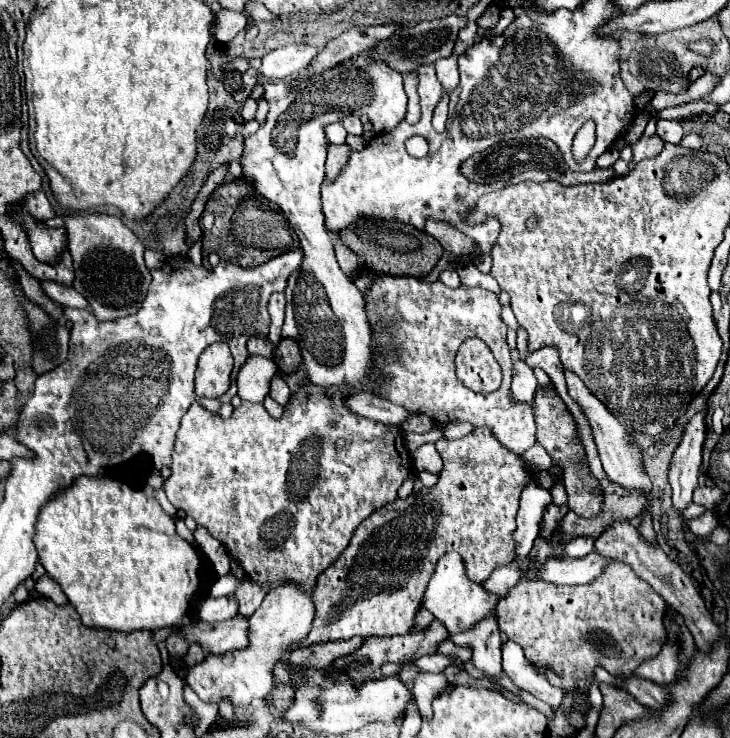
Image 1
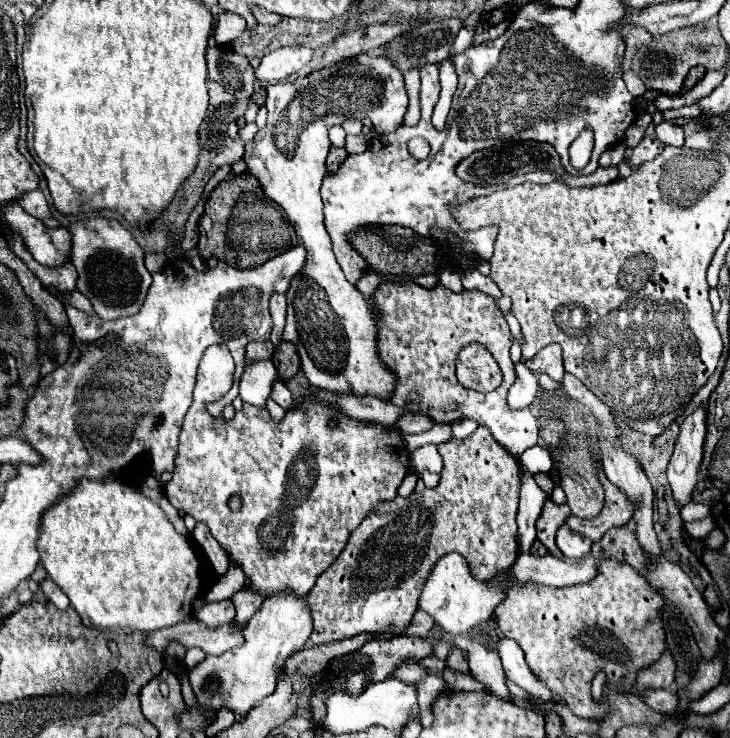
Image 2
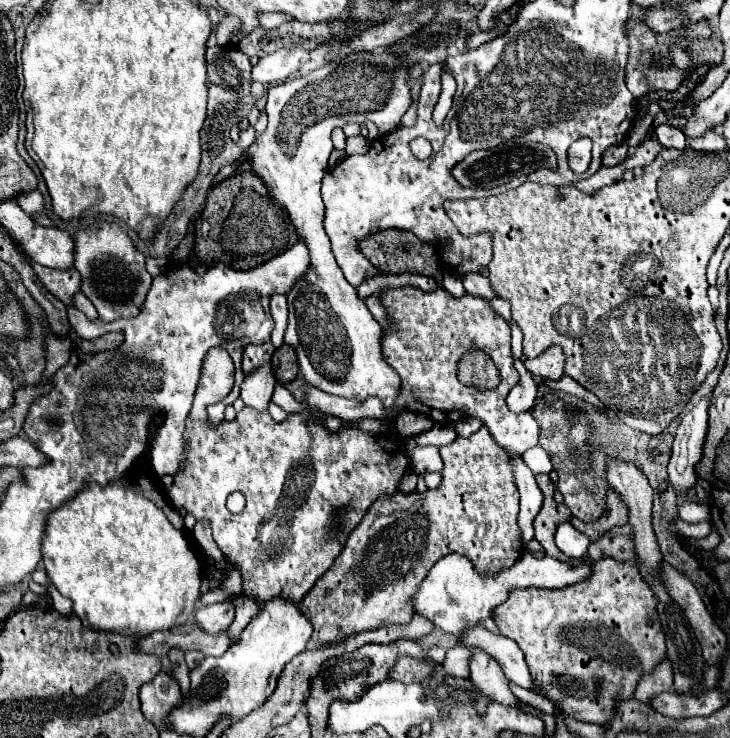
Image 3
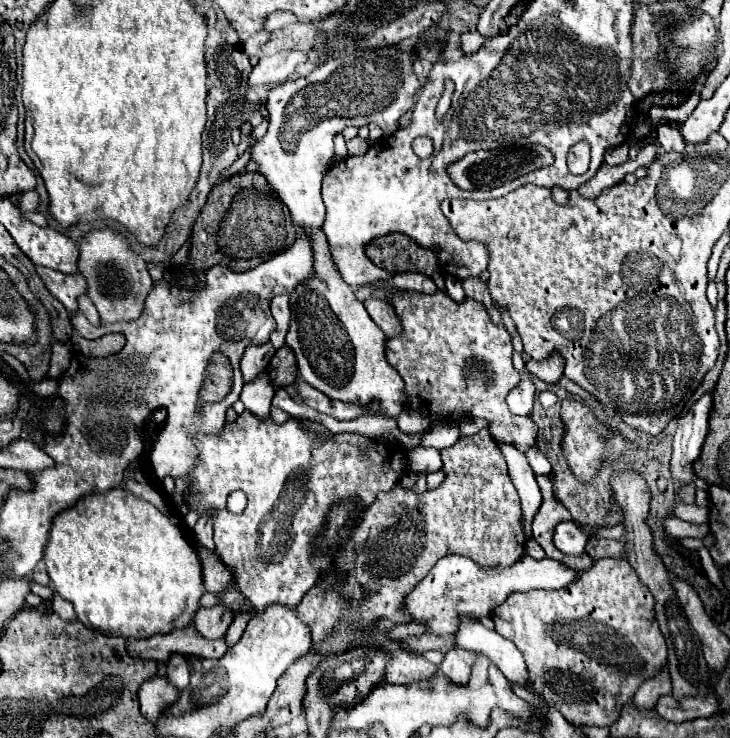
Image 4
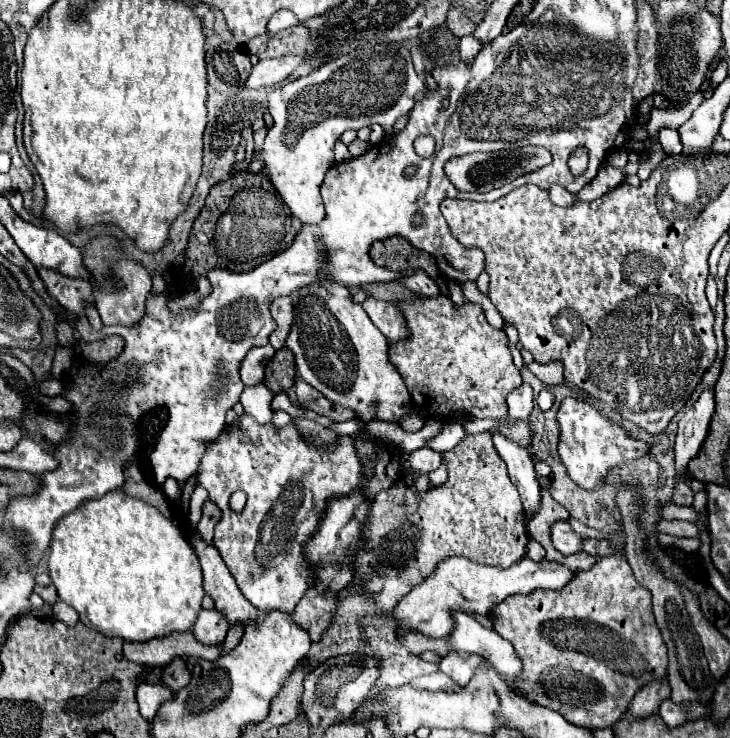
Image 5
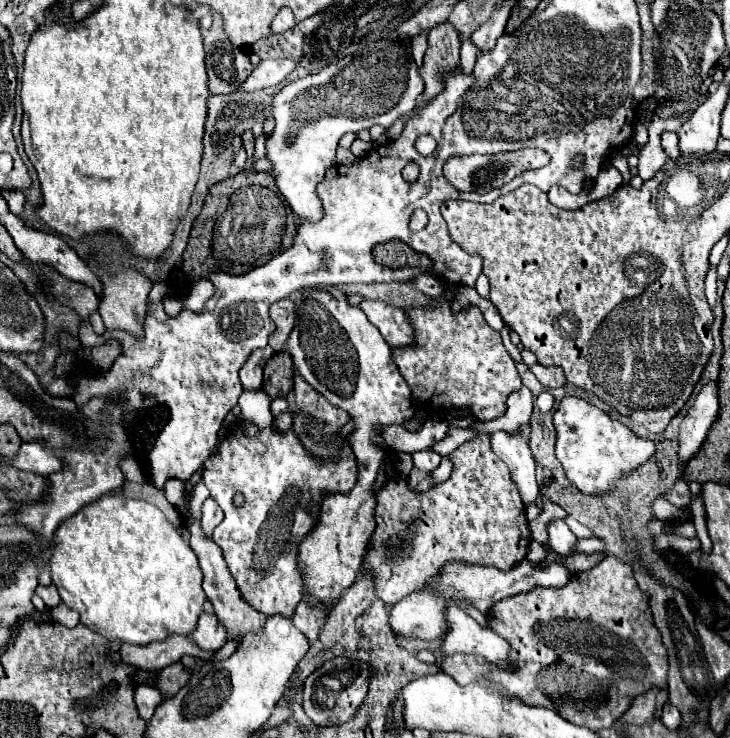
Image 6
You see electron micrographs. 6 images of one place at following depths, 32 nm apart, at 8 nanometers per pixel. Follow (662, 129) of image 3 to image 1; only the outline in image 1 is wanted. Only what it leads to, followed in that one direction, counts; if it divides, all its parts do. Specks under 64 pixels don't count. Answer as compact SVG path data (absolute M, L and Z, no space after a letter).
M658 120L658 128L656 128L656 134L664 140L664 142L672 142L672 144L678 144L684 136L684 130L682 130L682 124L678 120Z

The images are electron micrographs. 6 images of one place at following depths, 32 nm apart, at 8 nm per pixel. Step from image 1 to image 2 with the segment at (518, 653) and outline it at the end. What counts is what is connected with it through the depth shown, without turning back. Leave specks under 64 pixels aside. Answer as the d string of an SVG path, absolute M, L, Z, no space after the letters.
M500 638L496 644L496 650L502 658L502 666L504 666L504 674L506 678L510 678L516 686L524 688L526 692L530 692L532 696L544 700L544 702L552 702L558 704L560 696L554 694L526 664L524 660L524 652L522 648L510 640L510 638Z

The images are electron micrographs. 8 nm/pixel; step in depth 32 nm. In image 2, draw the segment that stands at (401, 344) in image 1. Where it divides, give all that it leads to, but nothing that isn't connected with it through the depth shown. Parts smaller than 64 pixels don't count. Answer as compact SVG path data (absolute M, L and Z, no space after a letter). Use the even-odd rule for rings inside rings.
M412 280L382 282L370 296L370 310L378 324L378 356L396 376L392 402L398 402L406 412L422 412L442 424L462 418L476 420L480 426L490 428L492 436L514 456L538 442L538 422L532 410L508 408L506 396L516 378L510 360L510 328L492 296L480 290L452 292L442 284L424 288ZM474 340L494 348L503 375L498 392L478 394L456 380L456 356L464 344Z

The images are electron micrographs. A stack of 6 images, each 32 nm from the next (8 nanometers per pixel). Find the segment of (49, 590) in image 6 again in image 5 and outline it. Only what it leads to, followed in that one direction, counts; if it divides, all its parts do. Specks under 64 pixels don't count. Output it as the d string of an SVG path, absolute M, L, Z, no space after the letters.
M36 584L36 586L34 586L34 592L36 592L46 604L54 604L56 598L58 598L54 586L38 586L38 584Z

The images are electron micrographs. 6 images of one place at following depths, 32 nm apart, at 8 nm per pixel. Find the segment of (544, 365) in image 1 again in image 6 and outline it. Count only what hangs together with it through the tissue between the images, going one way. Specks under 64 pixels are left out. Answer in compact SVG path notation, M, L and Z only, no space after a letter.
M534 364L530 366L530 370L534 372L534 376L546 386L546 388L558 388L566 384L564 372L560 366L542 366L542 364Z

